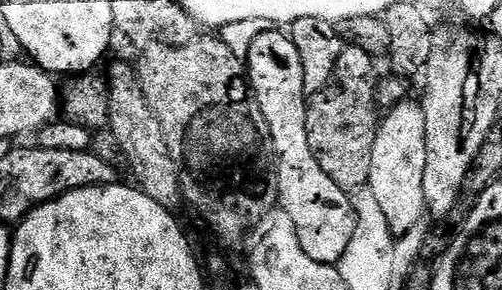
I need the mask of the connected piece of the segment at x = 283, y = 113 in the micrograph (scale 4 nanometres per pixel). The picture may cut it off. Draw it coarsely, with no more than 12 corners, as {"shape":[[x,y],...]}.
{"shape":[[249,45],[281,209],[312,260],[338,264],[357,212],[310,147],[300,48]]}

